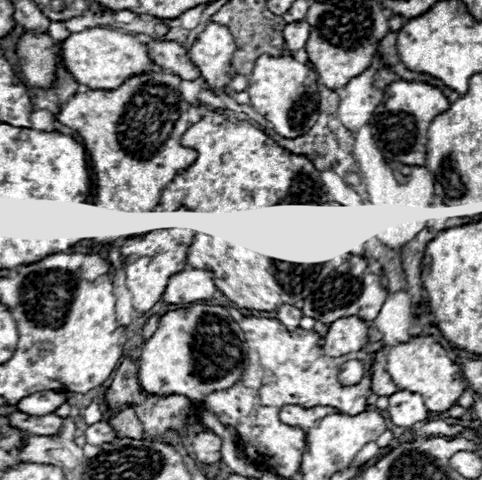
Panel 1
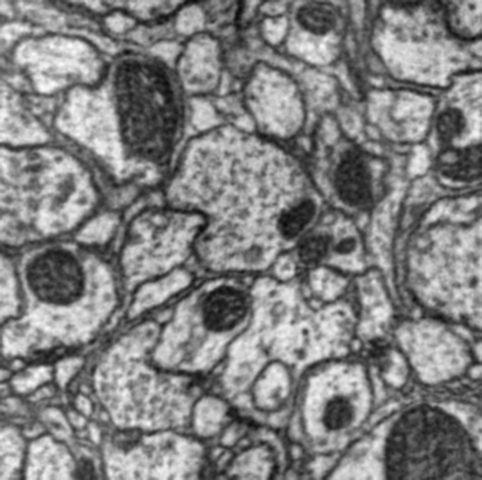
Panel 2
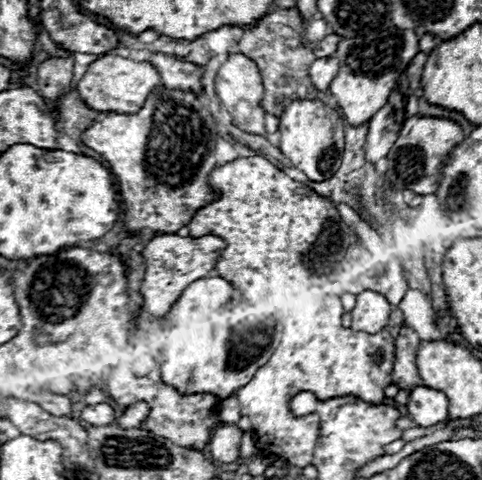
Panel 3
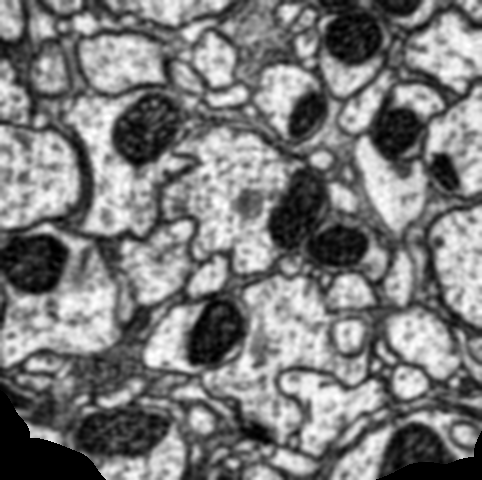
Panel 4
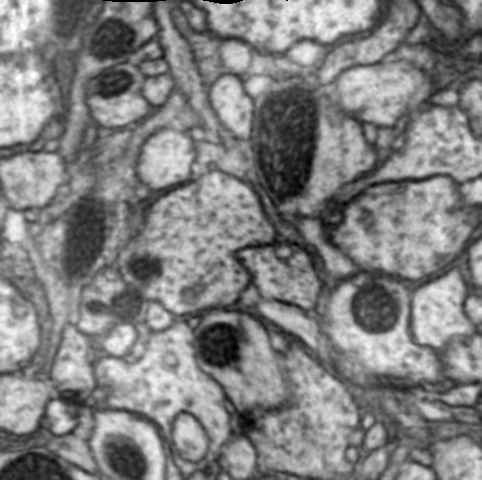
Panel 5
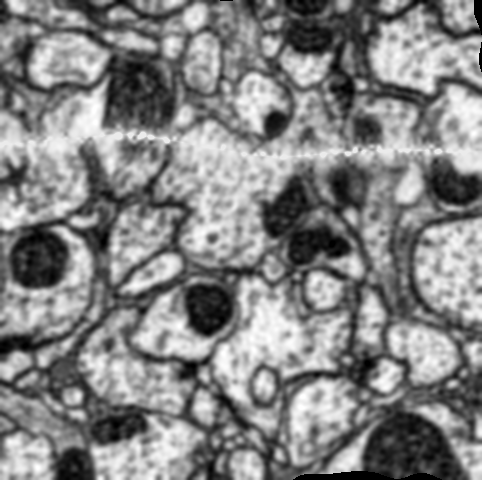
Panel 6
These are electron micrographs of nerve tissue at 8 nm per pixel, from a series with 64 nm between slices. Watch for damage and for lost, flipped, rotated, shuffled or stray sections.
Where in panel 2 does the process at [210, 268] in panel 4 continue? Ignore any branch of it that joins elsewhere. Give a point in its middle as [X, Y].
[157, 293]

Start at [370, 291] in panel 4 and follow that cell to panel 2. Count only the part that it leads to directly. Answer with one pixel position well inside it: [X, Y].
[328, 285]

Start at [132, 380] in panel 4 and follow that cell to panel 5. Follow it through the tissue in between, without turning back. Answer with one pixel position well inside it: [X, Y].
[374, 439]

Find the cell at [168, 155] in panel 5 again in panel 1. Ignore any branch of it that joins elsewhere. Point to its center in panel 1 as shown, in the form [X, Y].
[286, 93]

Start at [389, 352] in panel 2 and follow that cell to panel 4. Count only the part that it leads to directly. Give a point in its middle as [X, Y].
[409, 383]

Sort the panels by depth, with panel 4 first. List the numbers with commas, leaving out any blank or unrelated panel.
4, 1, 3, 6, 2, 5

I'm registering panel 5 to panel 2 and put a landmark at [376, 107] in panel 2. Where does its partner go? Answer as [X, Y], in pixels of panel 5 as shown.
[56, 169]

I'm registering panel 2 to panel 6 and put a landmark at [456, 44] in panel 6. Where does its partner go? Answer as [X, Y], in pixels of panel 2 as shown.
[468, 43]

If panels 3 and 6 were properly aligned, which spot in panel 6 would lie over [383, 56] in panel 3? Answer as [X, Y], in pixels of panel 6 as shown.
[326, 39]

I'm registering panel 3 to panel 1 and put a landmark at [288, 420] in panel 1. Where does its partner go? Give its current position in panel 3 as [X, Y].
[305, 408]

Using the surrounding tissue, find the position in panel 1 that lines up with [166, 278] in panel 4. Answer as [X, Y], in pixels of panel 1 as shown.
[158, 280]

